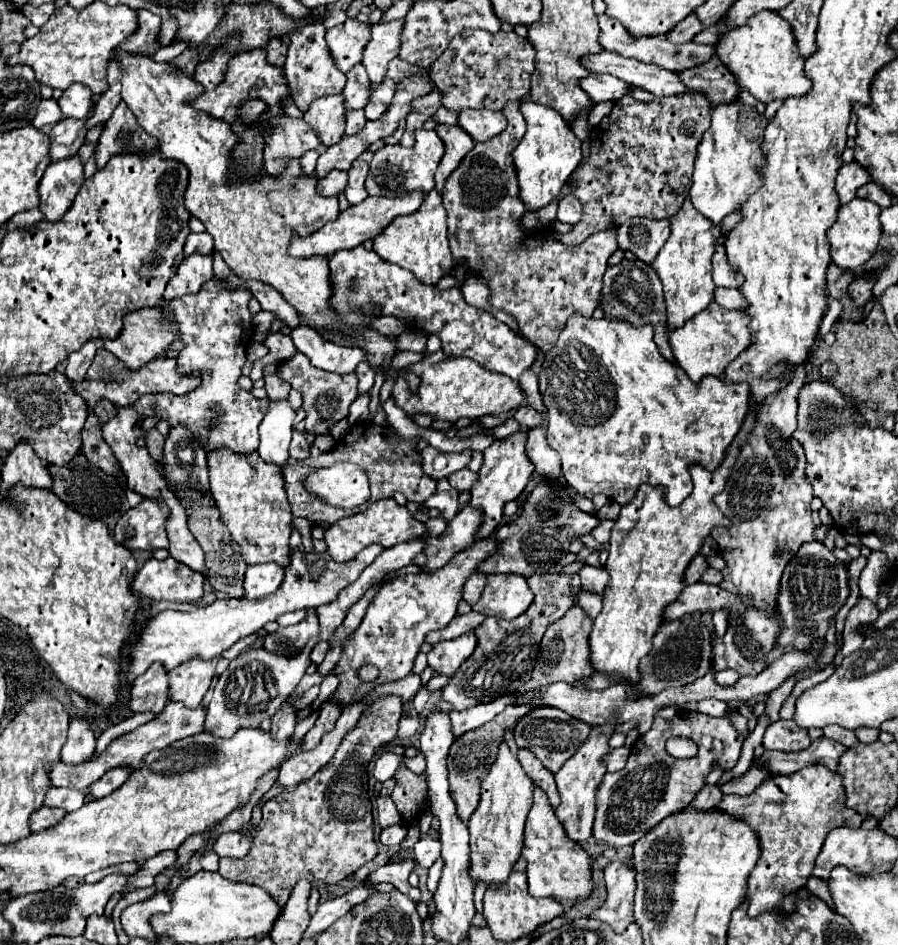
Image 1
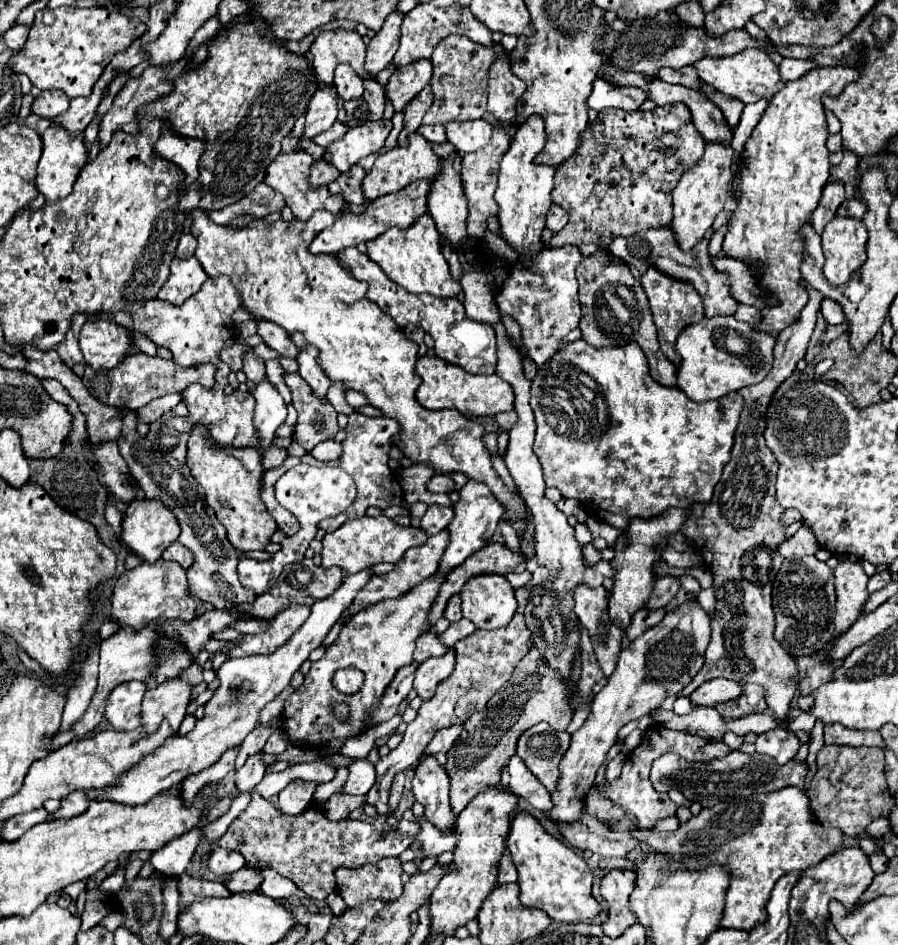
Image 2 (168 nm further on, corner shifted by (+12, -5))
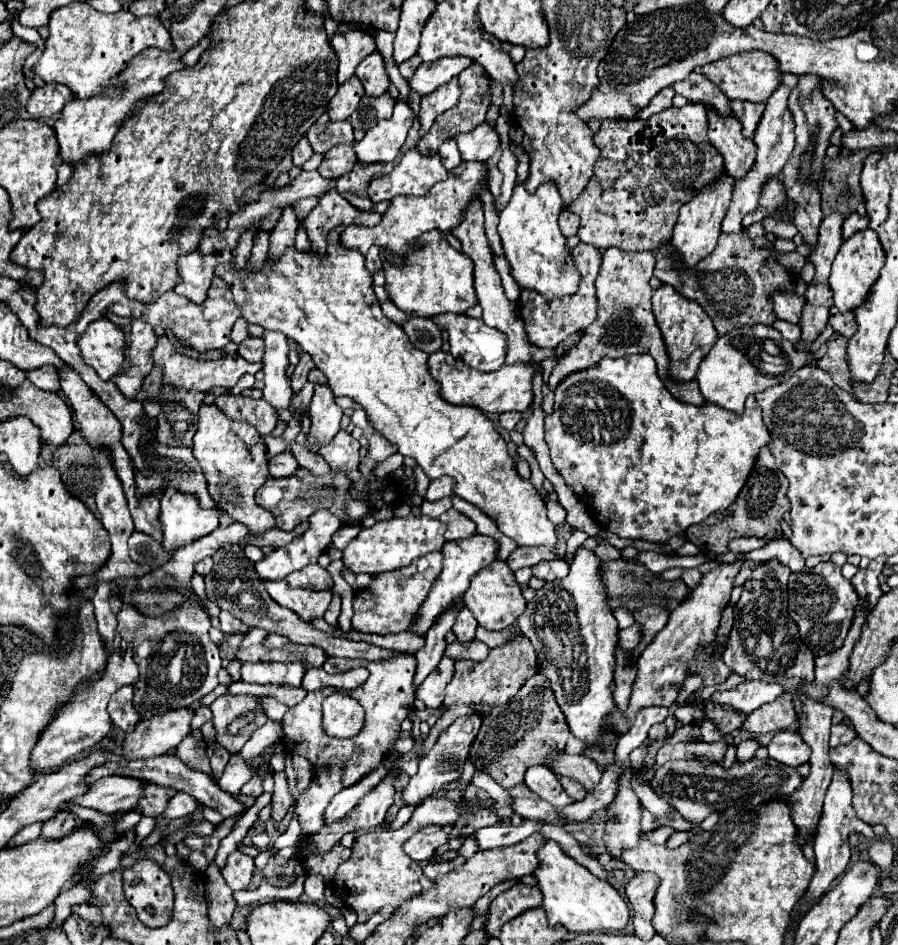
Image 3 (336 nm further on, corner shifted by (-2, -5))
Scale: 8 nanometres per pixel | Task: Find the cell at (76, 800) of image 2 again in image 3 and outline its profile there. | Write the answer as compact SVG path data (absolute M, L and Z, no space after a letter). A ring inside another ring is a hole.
M72 812L56 814L54 818L44 822L40 838L44 838L44 840L60 840L60 838L68 836L74 830L74 826L76 826L76 816Z

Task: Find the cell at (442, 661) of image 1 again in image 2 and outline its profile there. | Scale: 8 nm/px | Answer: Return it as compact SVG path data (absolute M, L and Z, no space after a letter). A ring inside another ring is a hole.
M452 648L444 656L436 656L436 658L432 656L424 660L414 672L414 688L418 690L418 696L424 700L432 698L436 686L452 674L454 664L456 664L456 654Z

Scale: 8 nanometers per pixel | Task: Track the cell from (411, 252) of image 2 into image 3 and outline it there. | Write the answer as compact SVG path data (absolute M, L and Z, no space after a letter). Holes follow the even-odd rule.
M438 230L426 234L424 238L420 238L420 242L424 242L420 250L404 254L406 266L402 268L392 266L384 260L384 276L386 276L384 288L392 298L392 302L406 314L420 318L432 318L446 312L464 314L468 308L476 306L478 298L472 286L472 260L464 258L464 254L454 250L446 242L446 236L440 234Z

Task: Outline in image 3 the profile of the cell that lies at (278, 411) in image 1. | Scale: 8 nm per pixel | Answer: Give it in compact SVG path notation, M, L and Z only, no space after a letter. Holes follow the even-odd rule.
M264 330L264 400L268 400L276 410L288 408L292 392L288 388L288 352L290 352L290 340L282 332Z

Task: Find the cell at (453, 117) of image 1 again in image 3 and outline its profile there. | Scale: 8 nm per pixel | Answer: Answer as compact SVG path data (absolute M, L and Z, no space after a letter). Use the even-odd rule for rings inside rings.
M456 140L444 142L444 144L440 146L440 158L442 158L442 164L444 164L444 168L446 168L448 172L454 170L454 168L462 162L460 150L458 150L458 146L456 146Z

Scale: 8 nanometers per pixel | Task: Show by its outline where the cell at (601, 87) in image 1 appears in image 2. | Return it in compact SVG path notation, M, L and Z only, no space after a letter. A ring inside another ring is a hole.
M596 78L592 84L592 94L588 96L586 104L588 108L602 110L606 106L622 108L622 110L638 110L638 106L646 100L646 94L638 88L626 88L626 86L614 86L610 82L604 82L602 78Z

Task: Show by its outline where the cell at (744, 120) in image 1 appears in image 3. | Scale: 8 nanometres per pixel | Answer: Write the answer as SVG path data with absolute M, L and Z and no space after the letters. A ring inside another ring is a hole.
M722 174L722 178L716 180L712 188L700 192L694 200L690 200L680 208L680 216L674 224L670 242L676 248L676 252L682 256L682 262L686 268L694 268L700 260L708 258L714 252L720 236L720 222L724 220L724 210L728 208L728 202L732 198L732 186L734 186L734 180L728 178L728 174Z

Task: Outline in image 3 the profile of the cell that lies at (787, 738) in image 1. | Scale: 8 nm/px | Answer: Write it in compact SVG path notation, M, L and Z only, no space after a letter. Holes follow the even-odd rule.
M780 732L780 734L774 734L772 742L768 744L768 756L780 764L798 768L800 764L808 762L810 746L800 738L800 734Z

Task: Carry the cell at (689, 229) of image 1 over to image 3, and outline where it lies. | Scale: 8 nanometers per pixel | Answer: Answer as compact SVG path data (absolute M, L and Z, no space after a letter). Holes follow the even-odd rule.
M662 284L662 288L654 290L652 312L654 312L656 324L662 332L662 338L664 338L666 350L668 350L668 358L670 358L668 378L672 378L674 382L694 380L698 364L702 362L702 358L708 354L708 350L718 340L718 334L712 326L712 320L708 320L708 314L704 314L704 310L696 302L688 302L688 298L678 294L668 284Z

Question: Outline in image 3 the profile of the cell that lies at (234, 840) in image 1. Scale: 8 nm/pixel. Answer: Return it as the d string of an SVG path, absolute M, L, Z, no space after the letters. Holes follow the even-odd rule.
M234 850L228 854L228 862L222 870L222 876L232 890L246 890L250 884L252 872L254 872L254 858Z

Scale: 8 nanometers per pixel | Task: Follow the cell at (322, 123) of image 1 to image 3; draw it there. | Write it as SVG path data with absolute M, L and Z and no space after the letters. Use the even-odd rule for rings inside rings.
M352 76L348 82L344 82L338 88L336 96L328 104L330 120L334 120L334 122L336 120L346 120L356 110L356 106L358 106L362 96L364 96L364 86L356 76Z

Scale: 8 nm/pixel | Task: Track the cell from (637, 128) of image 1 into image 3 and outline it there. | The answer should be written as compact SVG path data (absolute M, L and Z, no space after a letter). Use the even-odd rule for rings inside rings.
M686 104L682 108L672 106L648 120L602 122L600 130L594 134L594 144L600 148L594 174L582 194L568 208L580 216L578 238L598 250L610 246L626 252L660 248L672 236L672 226L676 224L680 206L690 202L724 174L724 160L708 140L708 114L704 104Z

